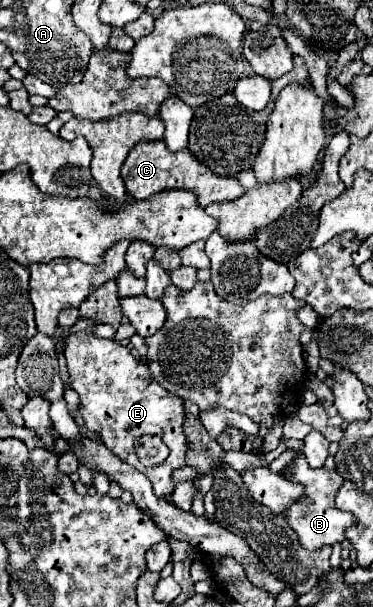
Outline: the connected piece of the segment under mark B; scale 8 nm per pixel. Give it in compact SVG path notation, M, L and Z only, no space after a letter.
M297 455L297 459L293 461L291 467L293 467L293 471L287 479L293 483L301 483L305 487L305 491L299 501L295 501L293 505L289 505L285 509L285 519L297 533L301 545L307 551L315 551L315 549L321 549L323 545L331 547L333 543L341 543L345 539L345 529L349 529L353 523L357 523L357 519L353 519L353 515L335 507L335 495L341 487L341 477L337 477L335 469L333 471L329 471L325 467L311 469L305 463L303 455Z

